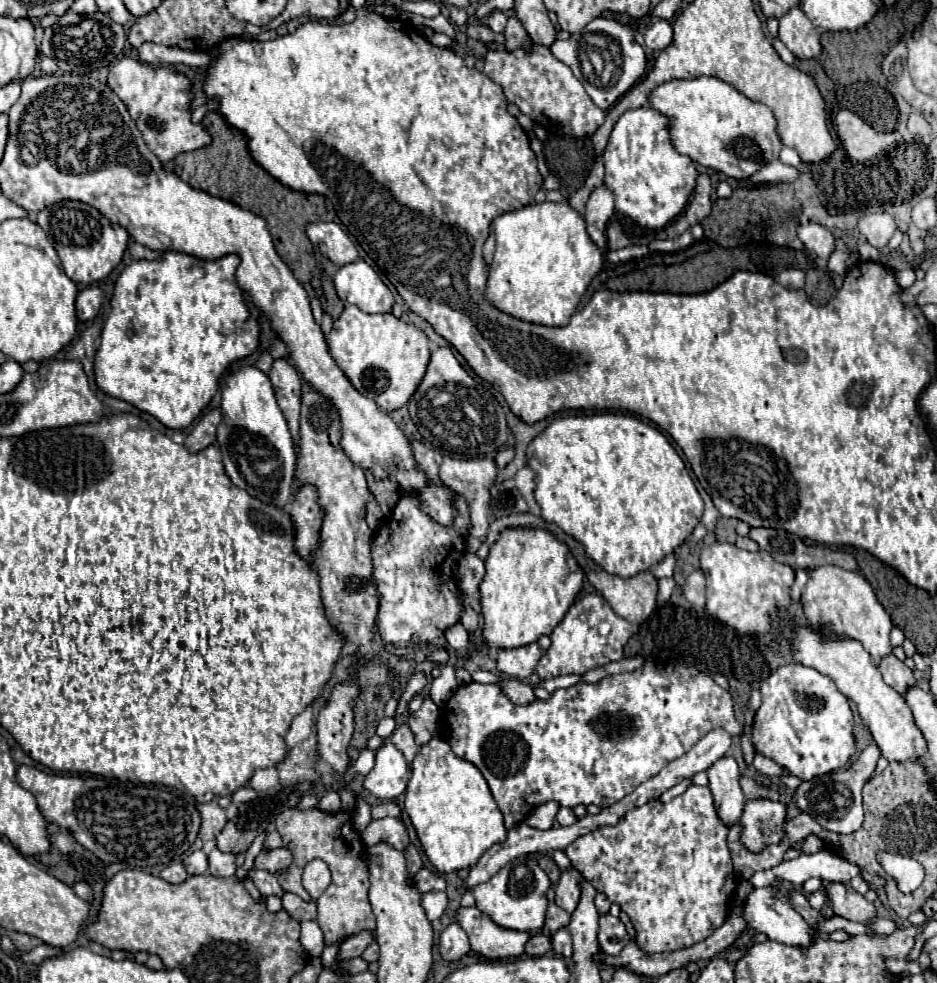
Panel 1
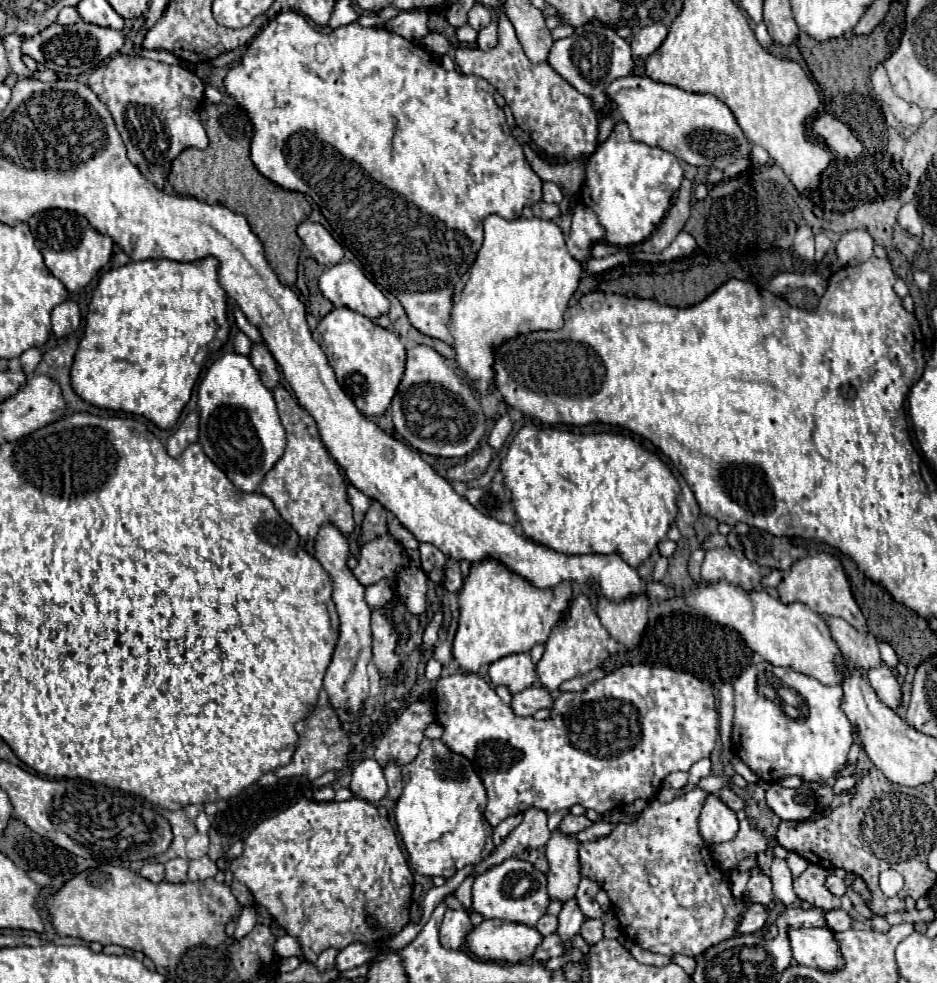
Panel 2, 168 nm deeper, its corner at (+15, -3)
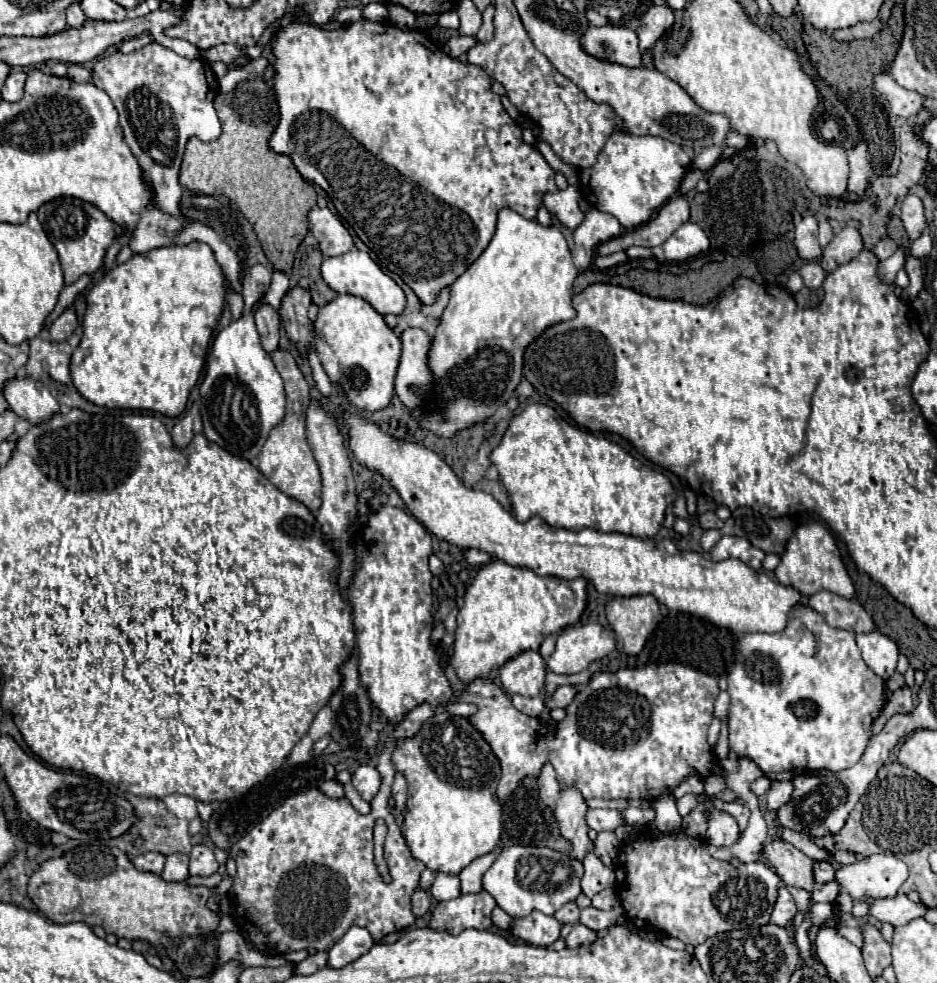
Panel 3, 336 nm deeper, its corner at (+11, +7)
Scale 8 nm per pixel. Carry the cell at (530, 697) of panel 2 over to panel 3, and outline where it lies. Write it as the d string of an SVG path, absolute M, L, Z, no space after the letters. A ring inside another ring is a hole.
M564 685L564 687L558 687L554 693L552 693L552 697L548 697L548 695L544 695L544 705L546 707L566 707L570 701L572 701L572 697L576 695L576 689L574 687L570 687L570 685Z

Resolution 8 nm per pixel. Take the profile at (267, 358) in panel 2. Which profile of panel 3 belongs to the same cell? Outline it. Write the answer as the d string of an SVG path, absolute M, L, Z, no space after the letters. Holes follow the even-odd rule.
M260 305L254 313L254 321L264 351L274 353L278 349L278 339L280 339L280 319L276 309L268 305Z

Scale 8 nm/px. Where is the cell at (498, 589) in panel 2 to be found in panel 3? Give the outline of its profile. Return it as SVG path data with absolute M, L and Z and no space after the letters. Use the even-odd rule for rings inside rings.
M502 561L486 563L470 583L464 595L464 607L457 616L454 634L452 665L458 679L472 681L472 677L488 677L492 669L502 667L510 657L524 649L538 649L546 635L558 633L574 625L586 607L586 581L572 579L570 589L576 595L572 609L564 609L554 599L558 581L542 581L530 569L514 569Z

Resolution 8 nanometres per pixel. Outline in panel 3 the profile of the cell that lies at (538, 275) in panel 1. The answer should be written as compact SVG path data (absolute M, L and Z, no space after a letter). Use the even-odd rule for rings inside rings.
M502 209L498 213L496 233L488 247L466 269L466 273L452 283L450 303L442 313L428 353L428 365L436 379L436 397L442 411L428 413L420 419L420 425L436 435L452 437L456 431L492 417L496 409L514 395L514 389L522 379L524 349L546 327L576 317L570 303L576 275L578 269L574 267L568 243L558 227L544 227L536 219L524 219L512 209Z

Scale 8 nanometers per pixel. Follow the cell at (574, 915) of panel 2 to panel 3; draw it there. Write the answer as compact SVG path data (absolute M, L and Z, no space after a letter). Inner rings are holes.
M592 847L588 849L588 857L584 859L584 875L582 875L582 893L588 897L594 897L606 885L614 885L614 873L610 867L602 865L602 861L592 853Z

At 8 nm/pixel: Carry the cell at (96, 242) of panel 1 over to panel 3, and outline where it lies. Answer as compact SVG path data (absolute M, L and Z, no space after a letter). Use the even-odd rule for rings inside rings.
M60 197L44 203L38 209L38 221L42 223L44 233L48 235L50 243L58 251L62 271L64 271L64 281L68 285L74 283L80 275L96 273L104 263L106 251L116 239L114 223L98 207L74 197Z

